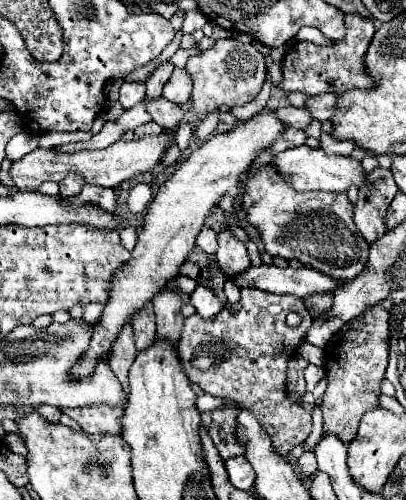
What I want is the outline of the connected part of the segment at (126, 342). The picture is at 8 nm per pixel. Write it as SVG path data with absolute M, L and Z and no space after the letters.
M128 325L128 329L120 333L120 341L116 341L116 353L112 353L110 357L110 369L122 383L126 397L128 397L128 369L134 363L134 357L136 357L134 335L132 335L132 325Z

